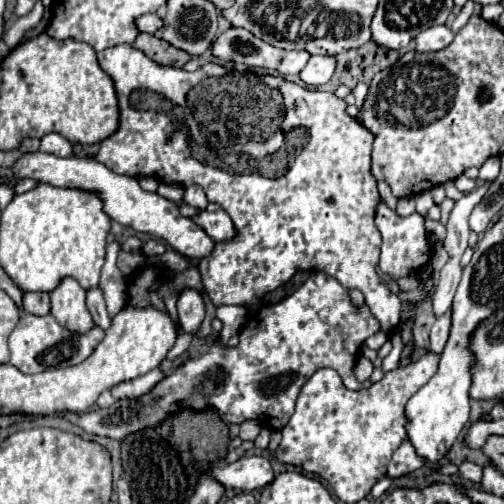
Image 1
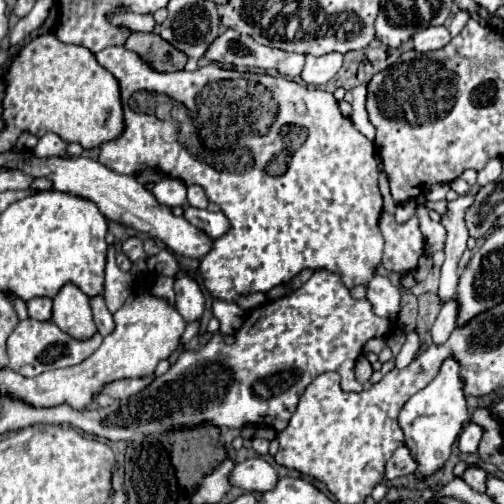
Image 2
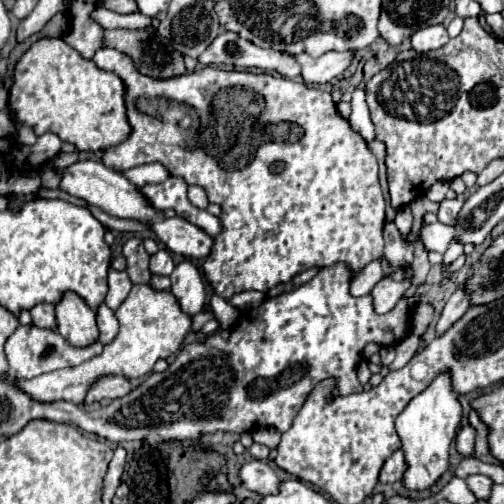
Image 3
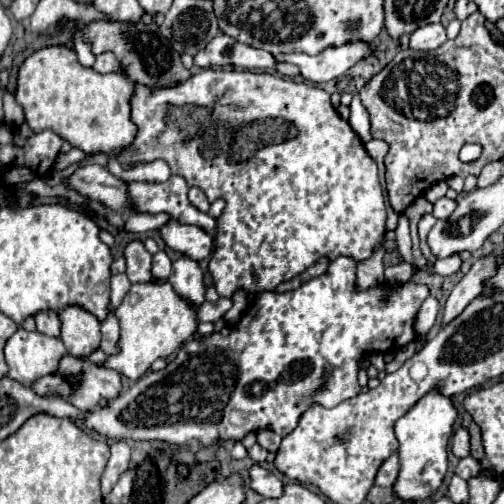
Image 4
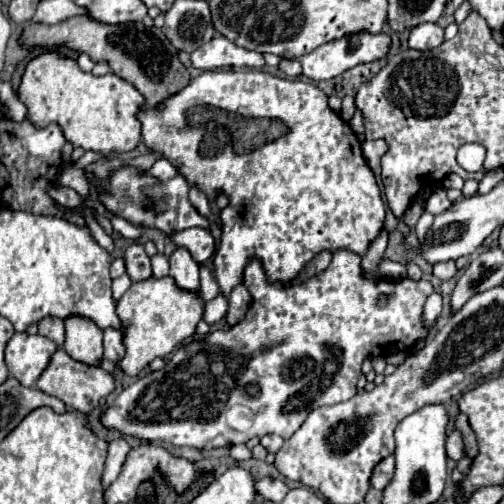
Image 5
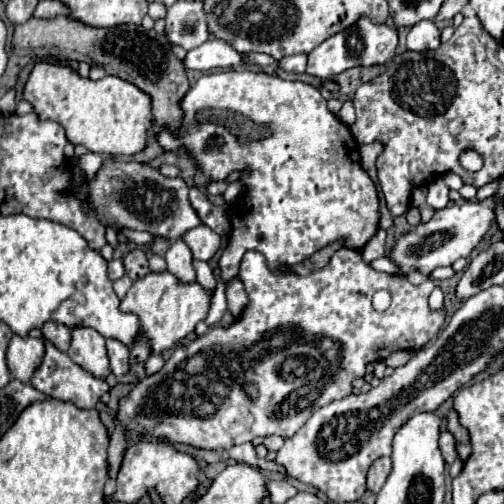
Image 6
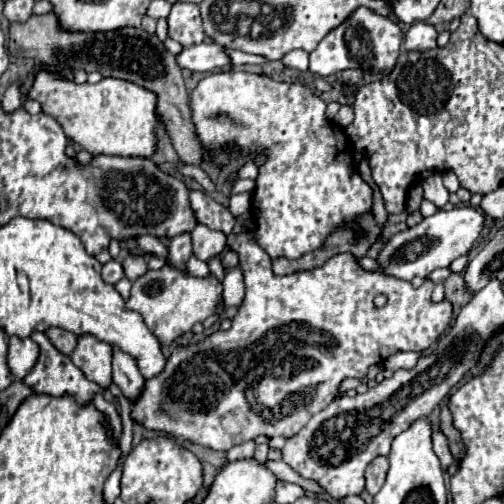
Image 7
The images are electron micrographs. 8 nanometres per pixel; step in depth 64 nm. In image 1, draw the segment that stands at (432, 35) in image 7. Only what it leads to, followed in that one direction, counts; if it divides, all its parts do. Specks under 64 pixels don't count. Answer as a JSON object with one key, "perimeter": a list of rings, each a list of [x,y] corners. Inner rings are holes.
{"perimeter":[[[444,24],[432,26],[416,36],[416,44],[418,44],[416,50],[418,52],[436,52],[436,50],[446,48],[452,42],[452,38],[454,38],[454,34],[448,26],[444,26]]]}

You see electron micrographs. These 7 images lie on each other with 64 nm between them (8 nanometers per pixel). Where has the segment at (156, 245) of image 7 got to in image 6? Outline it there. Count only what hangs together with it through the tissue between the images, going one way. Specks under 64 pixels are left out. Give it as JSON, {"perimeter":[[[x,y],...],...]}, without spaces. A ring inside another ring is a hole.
{"perimeter":[[[120,228],[122,230],[122,234],[130,240],[130,242],[134,242],[134,244],[138,244],[138,246],[150,246],[152,244],[152,236],[148,234],[148,232],[132,232],[132,230],[128,230],[128,228]]]}

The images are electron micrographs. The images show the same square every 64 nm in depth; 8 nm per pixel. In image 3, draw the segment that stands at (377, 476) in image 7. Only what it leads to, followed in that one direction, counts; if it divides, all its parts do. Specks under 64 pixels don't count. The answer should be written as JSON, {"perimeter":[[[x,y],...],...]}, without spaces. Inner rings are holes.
{"perimeter":[[[396,450],[388,460],[386,464],[382,466],[382,472],[380,472],[380,482],[396,482],[404,476],[404,472],[408,470],[408,464],[404,460],[404,452],[402,450]]]}

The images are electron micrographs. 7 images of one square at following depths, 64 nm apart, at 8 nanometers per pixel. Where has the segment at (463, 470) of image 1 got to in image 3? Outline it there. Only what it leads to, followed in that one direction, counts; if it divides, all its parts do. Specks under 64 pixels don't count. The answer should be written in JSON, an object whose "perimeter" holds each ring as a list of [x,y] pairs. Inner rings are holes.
{"perimeter":[[[472,474],[472,476],[466,478],[466,484],[476,494],[476,498],[486,500],[490,496],[490,488],[492,488],[494,482],[488,476],[484,476],[484,474]]]}

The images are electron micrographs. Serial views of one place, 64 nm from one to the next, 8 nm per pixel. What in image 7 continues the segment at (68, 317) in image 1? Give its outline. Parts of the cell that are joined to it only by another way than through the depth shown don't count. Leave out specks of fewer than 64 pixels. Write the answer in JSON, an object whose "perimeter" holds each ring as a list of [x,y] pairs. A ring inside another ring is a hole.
{"perimeter":[[[78,336],[78,344],[70,354],[72,362],[86,374],[88,380],[108,388],[112,382],[112,348],[96,336]]]}

